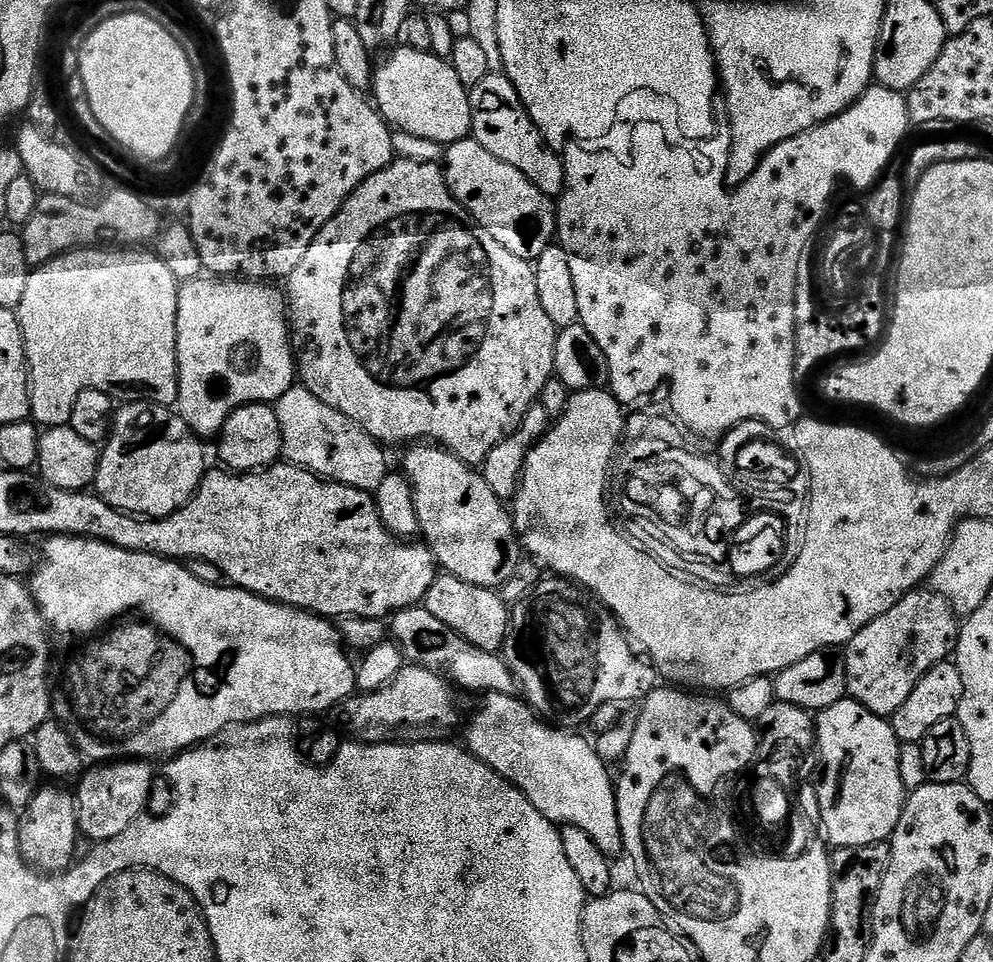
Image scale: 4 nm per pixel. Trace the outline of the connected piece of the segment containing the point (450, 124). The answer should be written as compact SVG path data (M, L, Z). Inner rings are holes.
M407 46L392 51L387 53L389 56L381 64L379 61L374 72L374 104L380 115L393 129L418 134L418 138L430 138L430 142L447 146L469 139L472 130L470 92L459 80L458 74L454 74L451 63L431 51L419 52Z

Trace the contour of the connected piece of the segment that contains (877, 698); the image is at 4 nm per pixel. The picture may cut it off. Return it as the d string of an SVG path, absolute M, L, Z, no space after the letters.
M917 590L906 594L897 604L890 606L886 614L874 618L865 628L847 644L842 659L846 666L846 678L848 679L848 696L857 700L866 710L885 718L891 718L910 698L914 686L934 666L945 663L955 653L956 639L960 636L960 624L958 617L948 603L934 590Z

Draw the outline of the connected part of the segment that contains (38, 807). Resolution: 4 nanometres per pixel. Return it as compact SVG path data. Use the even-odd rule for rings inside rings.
M48 786L40 787L34 794L34 798L22 809L18 816L20 826L20 852L31 867L44 874L59 874L68 871L72 867L74 861L77 859L76 840L78 841L78 837L80 836L75 795L71 791L67 792L64 789L67 787L52 787L56 788L48 788Z

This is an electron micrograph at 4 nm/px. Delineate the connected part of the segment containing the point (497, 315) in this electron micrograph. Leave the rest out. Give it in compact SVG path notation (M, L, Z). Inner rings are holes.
M393 159L378 174L370 174L362 186L350 194L350 198L338 210L338 214L316 235L306 250L306 258L298 262L296 269L286 277L286 316L290 321L290 343L296 362L299 383L314 398L334 406L338 414L346 414L350 422L358 422L370 438L382 446L417 442L431 442L455 454L459 460L473 466L483 465L485 458L526 418L530 406L537 403L542 386L553 379L556 363L554 350L558 330L554 322L542 310L538 299L538 282L534 282L535 267L529 261L518 258L488 235L471 216L465 212L448 189L444 170L440 164Z

